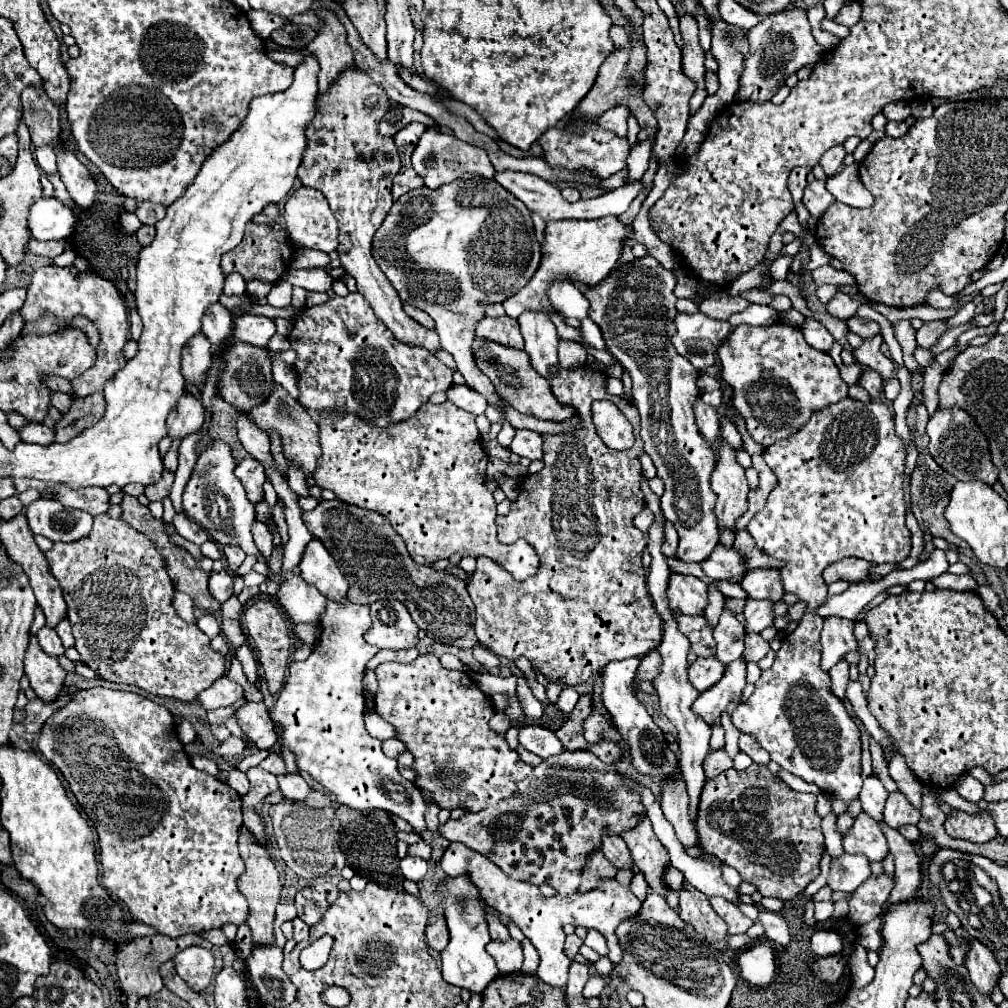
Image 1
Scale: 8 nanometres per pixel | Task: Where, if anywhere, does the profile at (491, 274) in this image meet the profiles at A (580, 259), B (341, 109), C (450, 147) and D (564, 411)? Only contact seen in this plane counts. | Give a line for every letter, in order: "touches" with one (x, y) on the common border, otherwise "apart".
A: touches (529, 279)
B: touches (375, 258)
C: touches (457, 179)
D: touches (484, 373)

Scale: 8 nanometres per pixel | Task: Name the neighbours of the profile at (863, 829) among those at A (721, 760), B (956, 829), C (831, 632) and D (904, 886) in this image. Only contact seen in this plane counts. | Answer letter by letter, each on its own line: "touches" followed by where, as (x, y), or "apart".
A: apart
B: apart
C: apart
D: touches (884, 835)

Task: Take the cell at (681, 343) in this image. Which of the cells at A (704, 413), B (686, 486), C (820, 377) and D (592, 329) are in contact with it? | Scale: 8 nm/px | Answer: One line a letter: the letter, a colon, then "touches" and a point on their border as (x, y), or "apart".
A: apart
B: touches (679, 352)
C: touches (722, 344)
D: apart

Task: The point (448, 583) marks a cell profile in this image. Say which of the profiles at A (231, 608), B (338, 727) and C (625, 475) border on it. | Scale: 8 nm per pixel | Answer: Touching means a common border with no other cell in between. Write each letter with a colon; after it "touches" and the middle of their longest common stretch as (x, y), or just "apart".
A: apart
B: touches (356, 602)
C: touches (474, 612)

